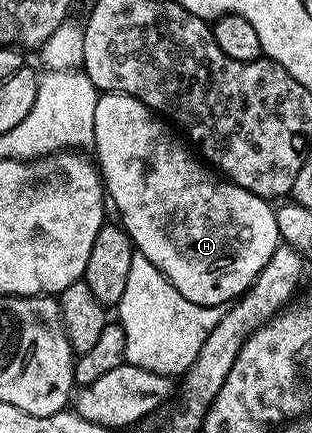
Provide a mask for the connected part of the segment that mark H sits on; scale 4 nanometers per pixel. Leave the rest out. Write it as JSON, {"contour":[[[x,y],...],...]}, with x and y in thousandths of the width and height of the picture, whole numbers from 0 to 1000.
{"contour":[[[314,217],[298,328],[311,349],[304,374],[346,457],[372,478],[381,513],[426,554],[429,573],[529,633],[542,656],[574,667],[599,695],[654,709],[744,702],[798,670],[894,568],[881,485],[865,462],[737,423],[660,383],[590,328],[580,333],[554,314],[551,300],[558,296],[506,259],[433,224]]]}

